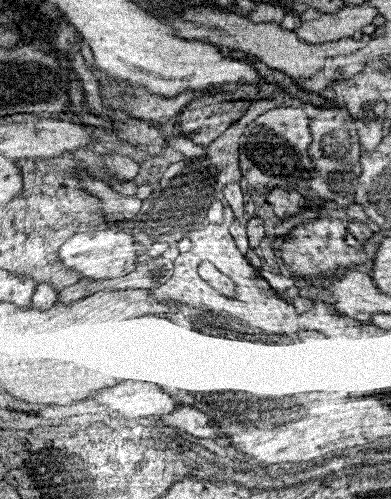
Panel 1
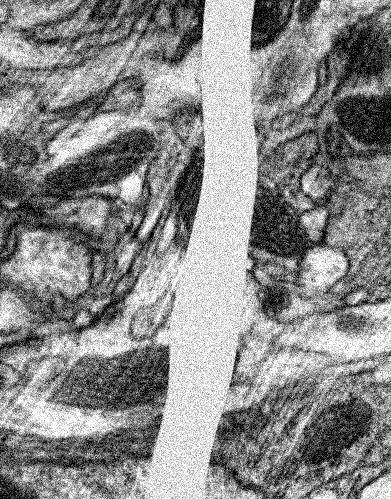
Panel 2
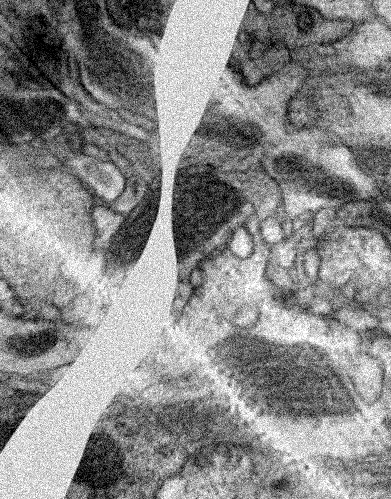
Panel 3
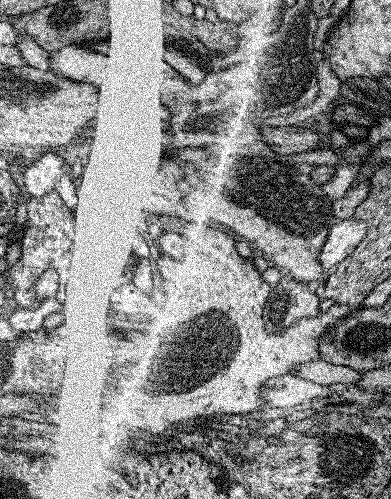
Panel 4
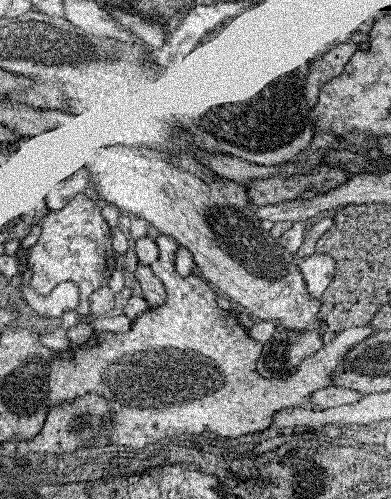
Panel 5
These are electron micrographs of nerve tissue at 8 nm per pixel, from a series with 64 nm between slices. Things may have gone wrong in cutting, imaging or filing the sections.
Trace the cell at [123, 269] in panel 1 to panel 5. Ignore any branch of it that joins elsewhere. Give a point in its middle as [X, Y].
[319, 269]

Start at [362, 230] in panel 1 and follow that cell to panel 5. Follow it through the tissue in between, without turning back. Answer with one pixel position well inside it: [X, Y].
[7, 265]

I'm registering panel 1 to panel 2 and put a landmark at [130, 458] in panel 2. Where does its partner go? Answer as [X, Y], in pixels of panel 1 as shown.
[225, 488]

